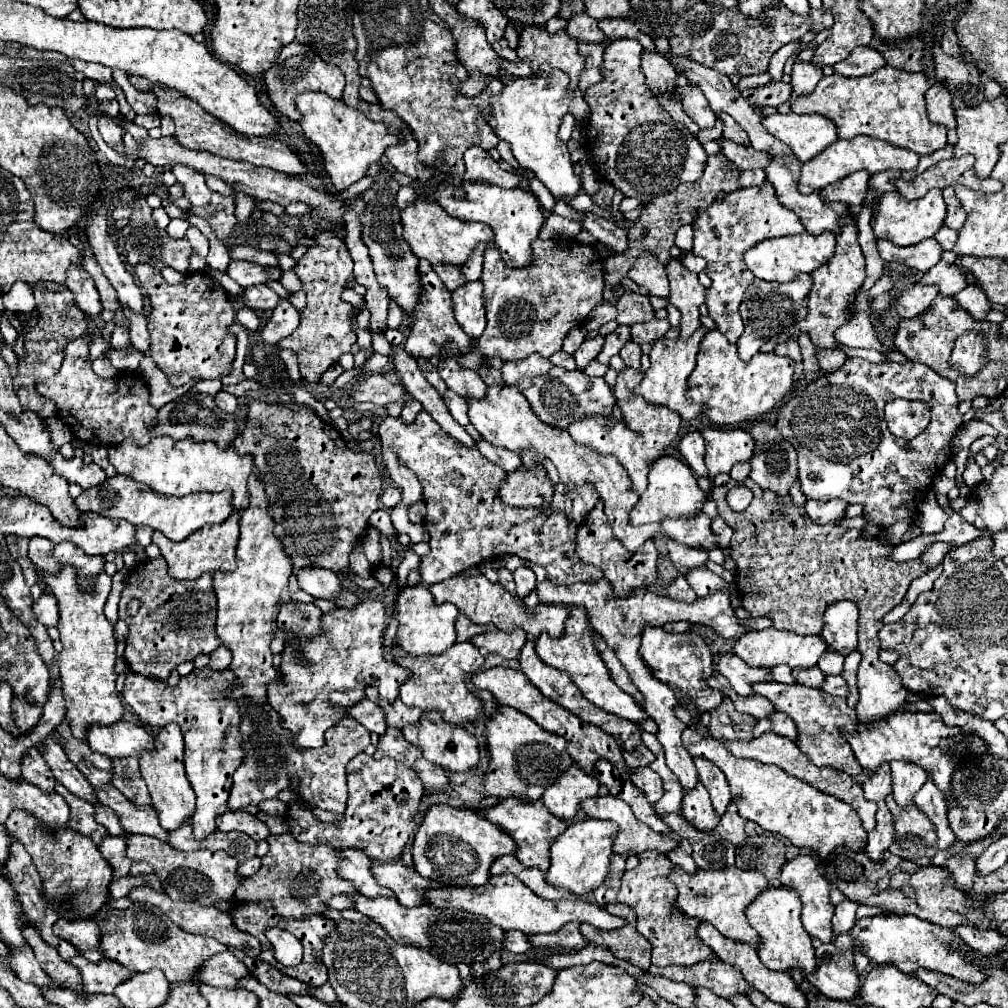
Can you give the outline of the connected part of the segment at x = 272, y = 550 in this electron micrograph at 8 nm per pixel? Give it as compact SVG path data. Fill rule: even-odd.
M253 473L253 475L249 477L247 489L249 489L249 507L239 511L239 515L241 515L241 537L239 537L239 545L237 545L237 569L231 571L231 573L221 573L221 571L215 571L215 573L213 573L213 579L215 579L215 581L213 581L213 589L215 589L215 595L217 595L217 625L215 625L215 631L217 631L219 639L223 641L223 645L225 645L225 647L231 651L231 655L233 655L229 669L233 671L235 681L233 681L233 685L227 689L227 697L229 697L231 701L235 701L235 703L245 703L245 705L241 707L241 725L239 725L239 731L243 733L243 751L245 751L245 757L243 757L243 763L239 765L239 769L233 773L233 785L231 785L231 793L229 793L229 803L227 803L227 805L229 805L229 811L239 811L239 809L243 809L243 807L247 807L247 805L257 805L257 803L261 803L261 801L265 801L265 799L275 799L281 791L291 789L291 791L295 791L299 797L303 797L303 799L305 799L309 805L313 805L313 807L327 809L327 811L333 811L333 813L345 813L345 809L347 809L347 799L349 799L349 789L347 789L347 779L345 779L345 765L347 765L347 761L349 761L351 757L355 757L357 753L361 753L361 751L371 743L371 741L369 741L369 731L367 731L361 723L357 723L353 717L349 717L349 713L347 713L345 709L339 709L343 717L341 717L341 721L337 721L331 729L327 729L327 733L325 733L325 745L323 745L323 747L319 747L319 749L297 749L295 743L293 743L293 733L289 733L289 731L281 725L281 717L269 707L269 703L267 703L267 685L269 685L271 681L277 681L277 679L281 681L281 671L273 665L273 655L271 655L269 645L271 645L271 641L273 641L273 637L275 637L275 633L277 633L277 629L279 629L279 627L277 627L277 613L279 613L281 605L285 605L285 603L291 601L289 589L287 589L287 579L289 579L289 575L293 573L293 567L291 567L287 555L281 551L279 539L273 535L273 521L271 521L271 517L269 517L269 513L267 513L265 489L263 489L263 485L261 485L257 473ZM295 773L299 775L299 785L293 789L293 787L291 787L291 775L295 775Z

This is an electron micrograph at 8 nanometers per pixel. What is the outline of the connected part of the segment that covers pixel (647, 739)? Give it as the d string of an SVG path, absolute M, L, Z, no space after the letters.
M643 731L641 737L643 737L643 743L655 753L655 761L649 767L663 779L663 789L665 789L665 795L661 797L659 803L653 805L653 809L659 815L665 815L665 813L681 813L681 801L683 801L685 791L681 789L675 773L665 765L661 743L657 743L657 739L653 737L653 733L645 733Z

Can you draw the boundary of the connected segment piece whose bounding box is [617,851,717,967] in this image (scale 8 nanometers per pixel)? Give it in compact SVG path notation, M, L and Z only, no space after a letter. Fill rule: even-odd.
M643 851L639 855L639 865L633 871L625 871L625 875L621 877L621 889L617 893L617 901L637 911L639 933L653 945L653 959L651 959L653 965L693 967L705 959L717 961L715 953L707 945L703 945L703 941L697 937L697 927L701 921L695 917L687 917L677 909L675 885L667 879L671 871L673 863L669 861L667 855L657 851Z

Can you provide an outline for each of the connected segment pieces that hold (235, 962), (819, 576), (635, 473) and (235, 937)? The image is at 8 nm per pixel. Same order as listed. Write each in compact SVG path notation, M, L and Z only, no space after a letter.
M225 951L209 959L197 973L197 979L201 983L209 983L213 987L225 987L225 989L237 989L239 981L249 977L249 969L235 957L233 951Z
M745 479L743 485L747 485L753 491L753 501L745 511L735 513L727 505L727 499L725 499L731 485L733 485L733 481L727 485L721 485L721 487L713 487L711 499L717 503L719 517L733 529L731 557L737 561L735 583L743 595L743 607L753 617L771 617L773 627L777 627L777 629L789 629L799 635L817 635L821 631L821 617L823 617L825 607L829 607L833 601L839 601L839 599L855 601L859 607L859 651L863 653L863 661L859 663L859 671L857 671L857 687L859 687L861 699L859 699L855 711L857 711L859 721L863 721L865 725L869 725L871 721L879 721L879 719L893 715L901 705L907 703L907 689L903 687L897 671L891 665L879 661L877 633L883 627L883 623L879 623L879 621L887 611L891 611L895 605L901 603L911 581L921 577L927 569L917 559L903 561L903 563L887 559L891 545L877 543L877 539L863 539L859 529L845 531L845 529L839 529L837 523L835 525L813 523L809 519L809 515L805 515L791 503L791 499L785 501L785 507L779 511L777 505L773 505L773 493L765 493L751 479Z
M629 367L617 375L615 399L617 399L617 405L623 413L625 425L623 425L623 421L617 421L613 415L611 417L589 417L589 419L577 421L575 425L569 425L569 433L579 445L589 447L599 455L615 455L619 459L623 469L629 473L631 489L637 495L641 495L647 489L647 475L651 471L651 465L659 457L669 455L675 449L675 443L679 443L681 426L681 417L676 411L668 407L645 405L645 399L641 399L641 395L635 393L635 389L641 385L641 379L643 379L643 375L637 373L635 369L629 369Z
M143 885L143 887L137 887L133 889L133 893L129 893L129 897L133 901L141 901L141 903L151 903L155 907L159 907L167 917L171 917L171 921L175 921L177 925L181 925L183 931L187 933L193 933L193 935L203 935L203 937L211 937L227 947L235 947L239 951L243 951L245 955L249 957L259 957L259 953L263 951L261 949L261 943L253 937L253 935L247 935L247 933L241 933L231 917L225 913L225 911L219 911L217 907L205 907L205 905L197 905L197 903L183 903L183 901L173 901L171 897L167 897L165 893L155 893L151 887Z

